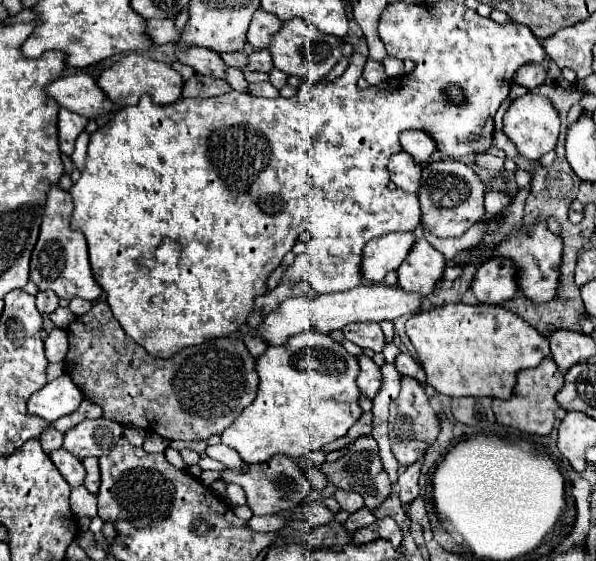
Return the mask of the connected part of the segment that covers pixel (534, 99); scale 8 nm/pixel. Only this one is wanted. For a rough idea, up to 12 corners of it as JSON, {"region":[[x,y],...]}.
{"region":[[538,92],[516,98],[504,134],[538,160],[554,150],[558,112]]}

